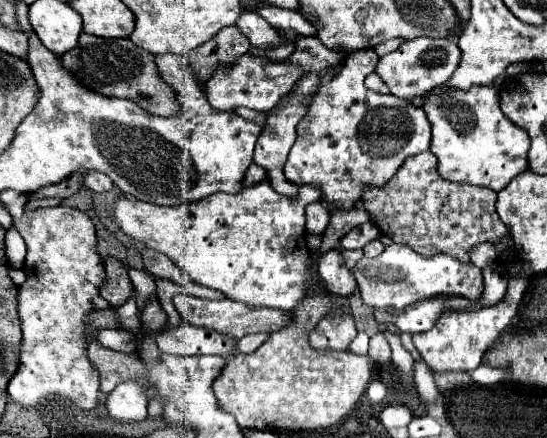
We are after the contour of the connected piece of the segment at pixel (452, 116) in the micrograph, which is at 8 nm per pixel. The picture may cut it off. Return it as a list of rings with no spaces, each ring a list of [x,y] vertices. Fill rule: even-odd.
[[[440,85],[422,99],[422,109],[428,121],[432,123],[430,151],[438,159],[438,173],[442,179],[452,183],[468,183],[468,185],[480,185],[480,187],[490,187],[494,191],[502,191],[516,175],[528,169],[530,137],[526,129],[510,123],[508,117],[500,111],[500,91],[494,89],[494,85],[484,85],[484,87],[474,85],[468,91]]]

